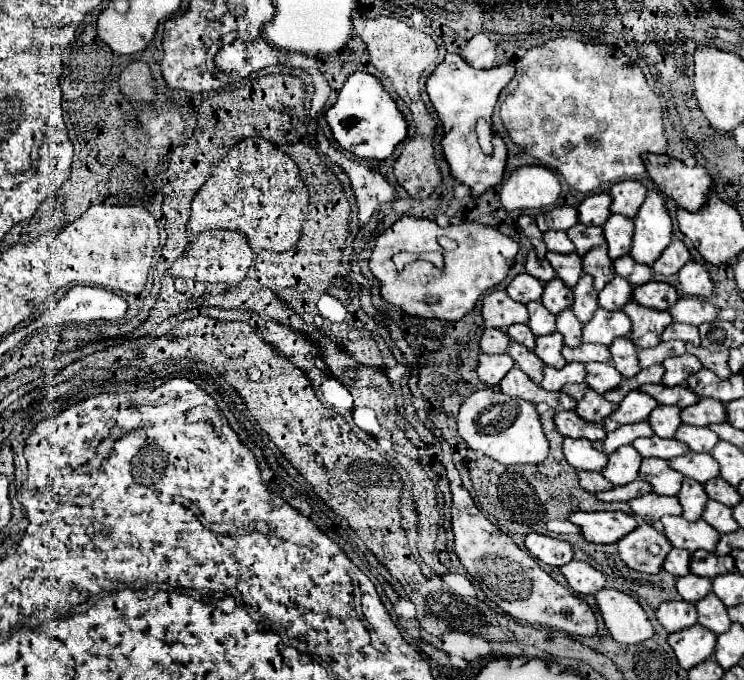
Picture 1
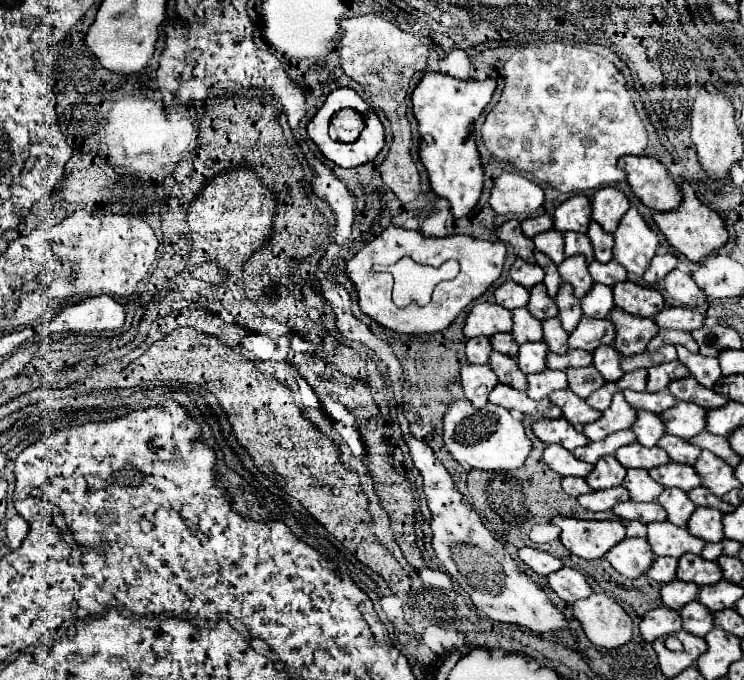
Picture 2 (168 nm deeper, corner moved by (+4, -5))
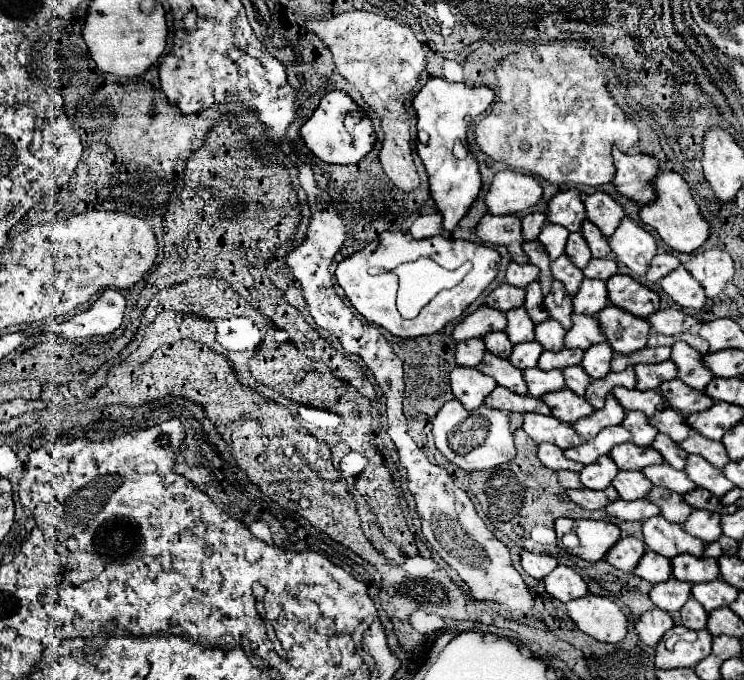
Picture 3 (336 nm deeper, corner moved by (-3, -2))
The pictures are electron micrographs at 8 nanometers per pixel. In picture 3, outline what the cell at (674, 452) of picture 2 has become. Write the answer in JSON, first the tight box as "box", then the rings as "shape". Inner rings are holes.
{"box":[650,433,688,469],"shape":[[[658,433],[658,435],[654,437],[654,441],[650,443],[650,447],[656,449],[670,467],[674,467],[674,469],[682,469],[682,467],[684,467],[684,459],[686,459],[688,455],[684,455],[684,451],[680,451],[680,447],[678,447],[676,443],[672,443],[672,441],[668,439],[668,435],[660,435],[660,433]]]}

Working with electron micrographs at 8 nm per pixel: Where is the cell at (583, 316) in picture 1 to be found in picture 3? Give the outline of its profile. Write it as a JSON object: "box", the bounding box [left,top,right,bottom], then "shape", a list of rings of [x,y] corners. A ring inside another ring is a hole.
{"box":[544,283,572,331],"shape":[[[552,283],[552,291],[544,297],[544,307],[550,313],[552,319],[556,319],[566,331],[572,327],[570,315],[572,315],[572,297],[564,293],[564,287],[560,283]],[[558,295],[558,299],[556,299]]]}

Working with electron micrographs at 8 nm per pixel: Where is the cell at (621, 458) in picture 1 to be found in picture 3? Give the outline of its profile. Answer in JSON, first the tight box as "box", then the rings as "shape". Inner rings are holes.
{"box":[580,455,618,489],"shape":[[[604,455],[596,463],[586,465],[580,471],[580,481],[586,489],[604,489],[612,483],[616,473],[618,473],[618,467],[612,463],[612,459],[608,459],[608,455]]]}

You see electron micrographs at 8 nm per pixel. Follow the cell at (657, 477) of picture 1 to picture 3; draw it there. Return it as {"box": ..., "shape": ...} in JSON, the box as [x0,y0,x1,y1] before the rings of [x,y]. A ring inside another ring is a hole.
{"box":[612,471,650,501],"shape":[[[620,471],[616,475],[616,479],[612,481],[612,487],[618,491],[618,495],[626,501],[634,501],[634,499],[642,499],[646,497],[646,493],[650,491],[650,483],[644,479],[644,475],[634,473],[634,471]]]}

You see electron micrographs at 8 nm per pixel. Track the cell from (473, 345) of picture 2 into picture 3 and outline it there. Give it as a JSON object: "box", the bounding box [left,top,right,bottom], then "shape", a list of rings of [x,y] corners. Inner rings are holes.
{"box":[456,339,486,367],"shape":[[[482,339],[462,341],[456,345],[456,365],[458,367],[476,367],[476,363],[480,363],[484,353],[486,353],[486,347]]]}

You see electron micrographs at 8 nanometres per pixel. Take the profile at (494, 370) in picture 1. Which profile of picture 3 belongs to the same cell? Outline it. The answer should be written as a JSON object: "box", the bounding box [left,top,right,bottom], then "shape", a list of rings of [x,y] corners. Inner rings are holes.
{"box":[450,367,498,411],"shape":[[[456,367],[450,373],[450,387],[452,395],[462,403],[464,409],[472,411],[484,403],[488,393],[494,391],[498,383],[492,377],[476,371],[474,367]]]}

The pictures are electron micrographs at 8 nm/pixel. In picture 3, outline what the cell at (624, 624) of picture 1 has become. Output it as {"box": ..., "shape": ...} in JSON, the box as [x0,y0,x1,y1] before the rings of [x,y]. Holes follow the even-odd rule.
{"box":[566,593,626,643],"shape":[[[586,593],[566,603],[566,611],[580,631],[598,641],[618,643],[626,637],[626,617],[620,607],[606,597]]]}

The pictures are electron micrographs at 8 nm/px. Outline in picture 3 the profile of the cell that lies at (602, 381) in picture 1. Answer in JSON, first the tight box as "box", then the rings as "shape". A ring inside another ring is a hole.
{"box":[564,365,592,395],"shape":[[[572,365],[564,369],[564,381],[566,381],[566,387],[572,389],[576,395],[584,395],[584,389],[592,379],[586,375],[586,371],[580,365]]]}

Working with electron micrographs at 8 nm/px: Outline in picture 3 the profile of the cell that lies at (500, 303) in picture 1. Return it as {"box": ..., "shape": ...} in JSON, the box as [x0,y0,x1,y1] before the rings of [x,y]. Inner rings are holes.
{"box":[452,305,504,341],"shape":[[[482,305],[478,311],[474,311],[472,315],[468,315],[466,319],[462,319],[454,331],[452,331],[452,339],[454,341],[466,341],[472,337],[484,337],[490,331],[504,331],[504,313]]]}

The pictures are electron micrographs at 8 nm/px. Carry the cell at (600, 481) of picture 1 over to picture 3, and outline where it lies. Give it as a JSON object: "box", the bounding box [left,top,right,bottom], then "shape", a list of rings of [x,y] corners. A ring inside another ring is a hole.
{"box":[556,471,582,489],"shape":[[[556,471],[556,475],[558,475],[558,481],[564,489],[580,489],[582,487],[580,477],[574,471]]]}

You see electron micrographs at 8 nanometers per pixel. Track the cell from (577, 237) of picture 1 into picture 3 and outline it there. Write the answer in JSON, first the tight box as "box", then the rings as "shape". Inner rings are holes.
{"box":[566,233,592,269],"shape":[[[570,233],[568,243],[566,243],[566,255],[572,259],[572,263],[578,269],[584,269],[588,265],[588,261],[592,259],[588,245],[584,243],[584,237],[580,233]]]}

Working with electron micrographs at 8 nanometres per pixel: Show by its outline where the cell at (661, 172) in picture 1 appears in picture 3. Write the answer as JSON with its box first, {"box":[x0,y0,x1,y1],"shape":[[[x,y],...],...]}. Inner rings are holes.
{"box":[612,147,658,203],"shape":[[[616,147],[612,155],[616,165],[612,183],[616,191],[636,203],[650,203],[652,179],[658,175],[658,159],[650,155],[622,155]]]}

